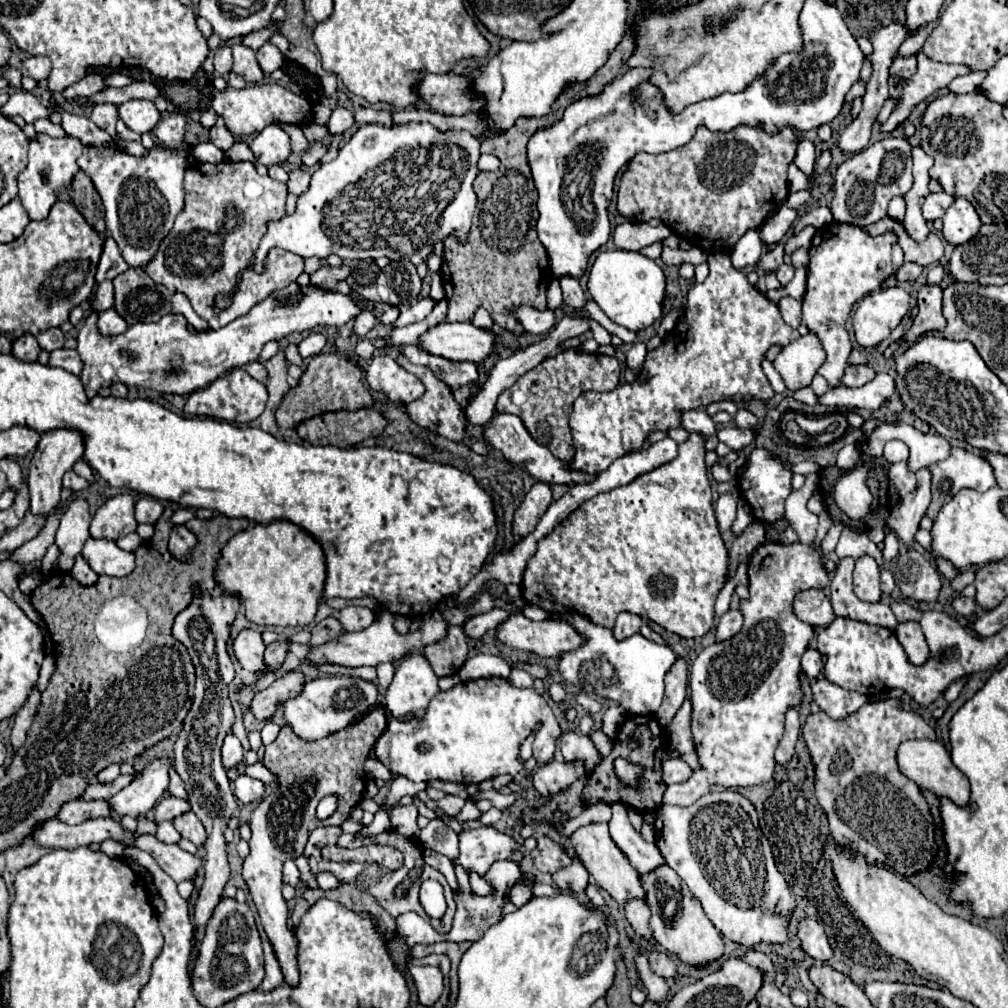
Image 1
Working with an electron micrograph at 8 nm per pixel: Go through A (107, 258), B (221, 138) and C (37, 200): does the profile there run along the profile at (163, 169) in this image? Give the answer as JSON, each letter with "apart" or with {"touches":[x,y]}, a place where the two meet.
{"A":{"touches":[119,250]},"B":"apart","C":{"touches":[79,157]}}

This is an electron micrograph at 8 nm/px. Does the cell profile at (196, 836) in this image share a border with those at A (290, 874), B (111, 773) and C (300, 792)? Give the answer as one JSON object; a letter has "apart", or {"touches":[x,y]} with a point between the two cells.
{"A":"apart","B":"apart","C":"apart"}

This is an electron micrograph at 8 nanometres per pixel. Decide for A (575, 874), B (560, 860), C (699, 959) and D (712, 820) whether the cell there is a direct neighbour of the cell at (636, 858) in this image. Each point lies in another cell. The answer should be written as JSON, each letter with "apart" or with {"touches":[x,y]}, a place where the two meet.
{"A":"apart","B":"apart","C":{"touches":[654,869]},"D":{"touches":[660,852]}}

